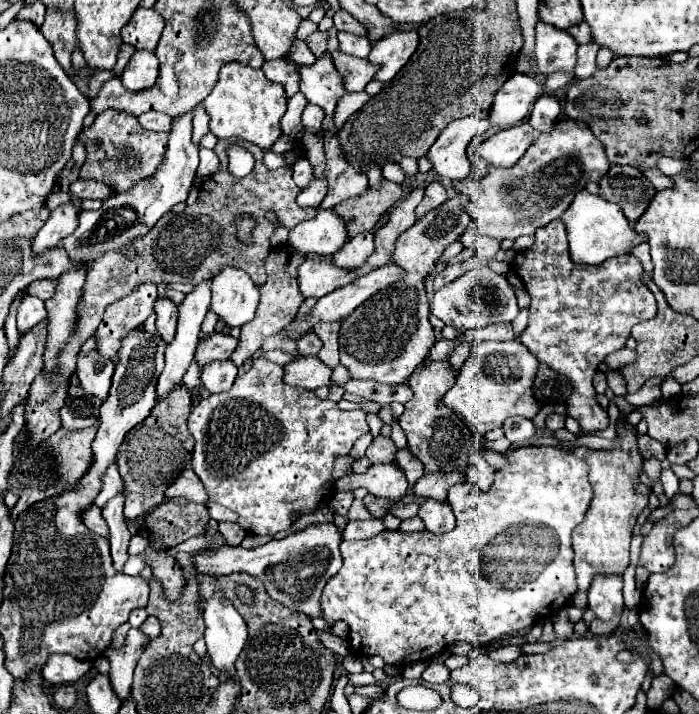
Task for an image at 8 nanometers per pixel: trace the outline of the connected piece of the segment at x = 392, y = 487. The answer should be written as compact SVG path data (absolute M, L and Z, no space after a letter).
M394 462L372 464L362 476L354 476L354 473L350 473L337 480L333 490L338 493L359 487L368 488L368 492L376 498L400 500L400 496L404 496L408 490L408 480L404 476L404 470L400 470Z

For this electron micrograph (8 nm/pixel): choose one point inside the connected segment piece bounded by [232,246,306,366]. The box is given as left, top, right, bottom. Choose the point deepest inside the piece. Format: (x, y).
(279, 298)

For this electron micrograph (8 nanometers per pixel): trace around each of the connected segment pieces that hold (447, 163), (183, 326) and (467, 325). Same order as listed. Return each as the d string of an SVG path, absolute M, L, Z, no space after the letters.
M466 116L448 124L426 154L434 164L434 172L452 182L464 180L470 174L466 148L474 136L486 132L488 128L490 120L482 116Z
M210 280L208 282L202 282L196 286L196 290L192 294L186 296L186 300L178 306L180 310L180 318L178 318L178 330L176 330L176 336L172 340L172 344L168 344L166 348L166 366L164 366L164 372L160 374L158 378L158 398L166 398L170 394L170 390L182 382L182 376L184 372L188 370L192 358L194 358L194 352L196 352L196 342L198 342L198 334L200 334L200 324L208 312L208 306L210 306Z
M488 266L466 272L464 276L460 276L460 280L454 280L452 284L446 284L438 292L434 292L432 298L432 314L438 316L446 326L456 326L460 330L484 328L494 322L512 322L518 312L520 310L516 304L514 288L504 276L494 274Z

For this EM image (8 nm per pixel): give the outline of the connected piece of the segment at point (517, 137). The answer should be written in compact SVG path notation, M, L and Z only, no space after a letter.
M522 122L518 126L500 130L488 140L484 140L480 144L480 154L492 166L510 168L526 154L532 142L534 142L534 130L528 122Z

